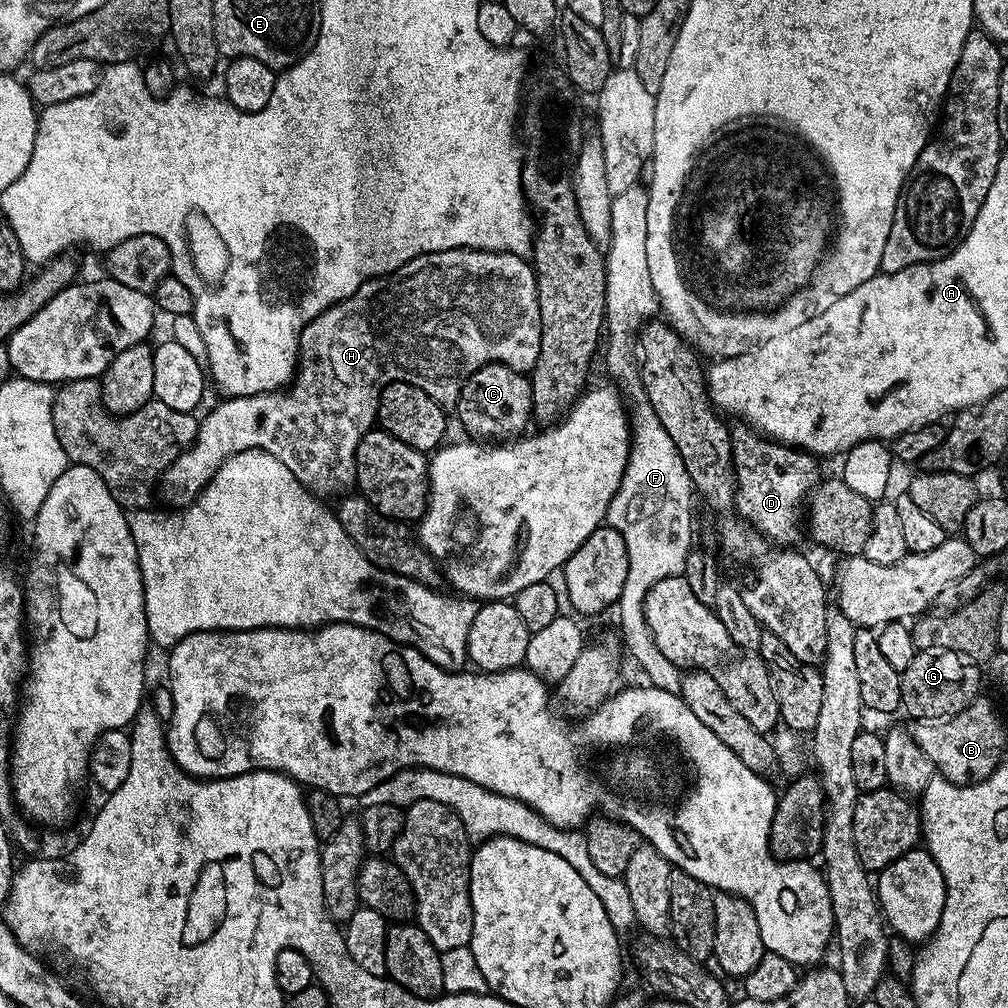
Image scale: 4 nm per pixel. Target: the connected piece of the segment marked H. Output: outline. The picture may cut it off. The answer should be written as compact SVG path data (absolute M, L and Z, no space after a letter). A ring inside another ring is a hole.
M455 248L454 250L442 250L441 252L427 252L422 254L418 258L408 260L400 268L395 268L392 272L387 272L385 276L376 276L372 280L366 281L362 286L358 286L358 290L354 290L354 294L350 294L350 298L346 298L342 302L337 304L331 304L322 314L318 314L318 318L314 318L307 326L300 331L300 347L298 349L298 363L296 365L296 374L290 381L290 387L287 390L277 390L275 392L263 392L262 394L254 394L253 396L230 396L221 399L221 404L216 404L212 409L209 410L205 416L202 416L200 425L196 431L196 437L194 442L189 448L184 449L178 458L174 458L172 465L167 468L163 476L158 481L158 496L165 500L169 504L169 509L172 510L183 510L188 507L189 504L193 504L209 482L214 478L214 474L217 470L224 465L225 460L229 456L236 456L239 452L245 452L251 448L259 448L262 452L268 452L274 458L278 458L278 462L282 462L286 466L286 470L290 470L294 474L294 478L298 478L298 482L308 492L312 493L317 498L325 498L324 496L336 496L335 498L343 497L345 494L351 493L356 488L356 451L358 450L358 442L363 438L365 434L373 431L374 425L376 424L376 411L378 410L378 402L380 401L380 395L382 390L387 384L393 384L396 380L398 382L406 382L407 384L413 384L418 386L418 390L426 390L426 394L430 394L430 398L434 398L434 402L443 404L445 406L455 405L456 400L460 397L460 391L462 386L476 373L478 369L487 364L505 364L513 368L515 372L523 372L525 374L531 373L532 367L538 362L538 350L542 346L542 314L540 313L540 307L538 306L538 290L536 289L536 269L532 267L531 263L525 257L515 256L509 252L487 252L486 250L474 250L473 248ZM390 348L396 348L396 362L394 358L390 358Z

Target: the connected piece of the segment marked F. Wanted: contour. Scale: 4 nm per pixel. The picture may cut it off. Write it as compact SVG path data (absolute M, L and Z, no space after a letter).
M640 184L632 186L613 197L611 204L611 234L608 239L605 264L607 266L607 306L605 308L606 343L604 351L606 368L619 387L628 403L629 427L632 429L632 444L628 454L627 468L623 472L622 482L607 507L605 523L622 534L626 542L627 574L622 586L622 594L616 603L616 611L620 618L618 627L621 641L627 655L636 660L648 680L647 683L656 689L666 690L668 693L678 694L683 676L681 667L666 658L657 648L650 628L646 624L644 600L651 586L664 578L681 576L685 570L686 555L693 547L692 541L692 498L694 489L691 478L686 472L684 460L670 438L670 435L660 423L645 394L644 386L639 378L637 365L634 361L634 345L636 331L652 317L659 313L659 300L654 284L651 281L650 269L647 267L646 235L647 235L647 203L649 196L647 189Z

